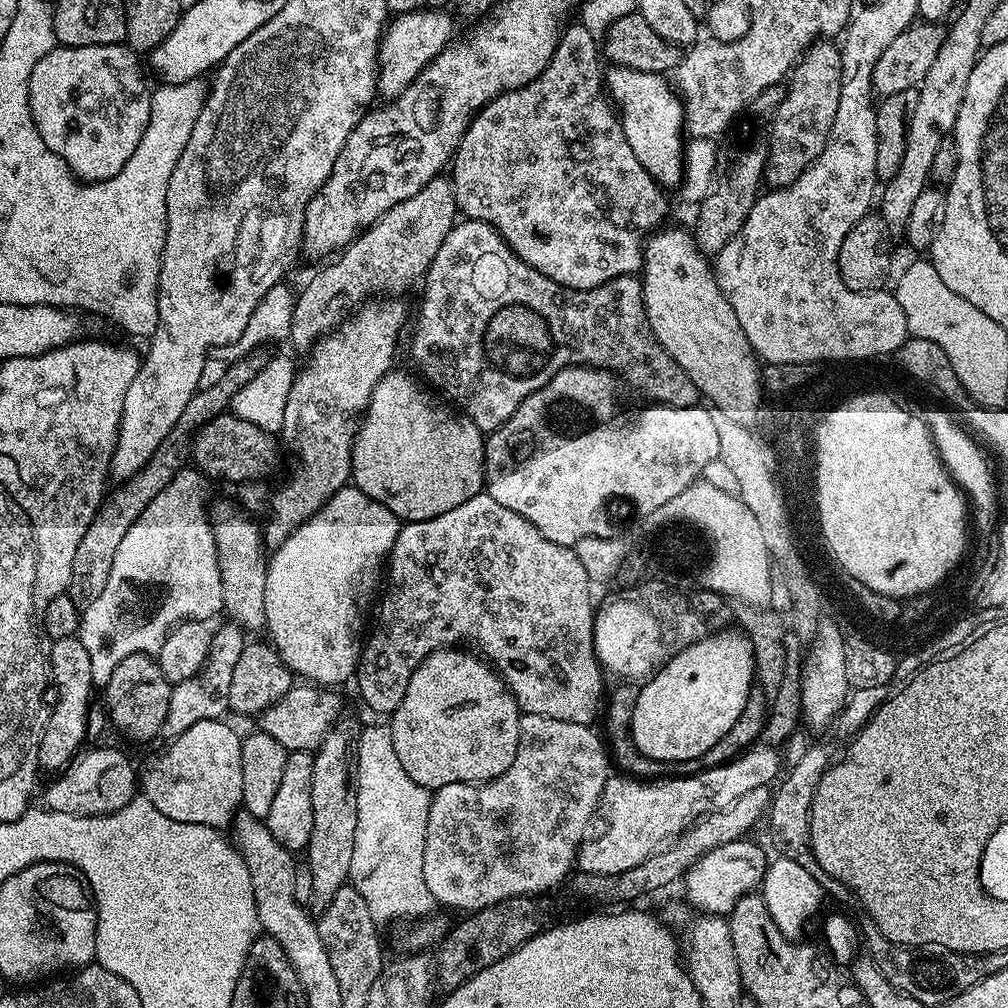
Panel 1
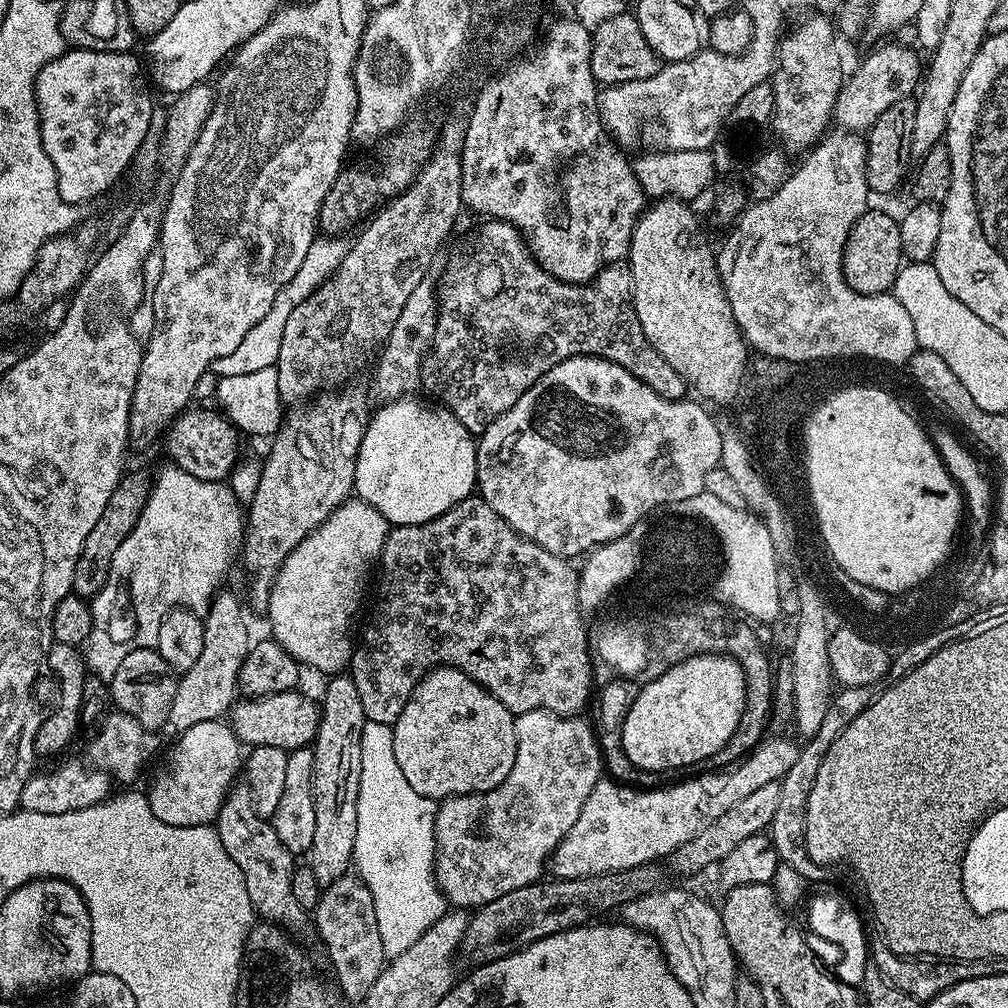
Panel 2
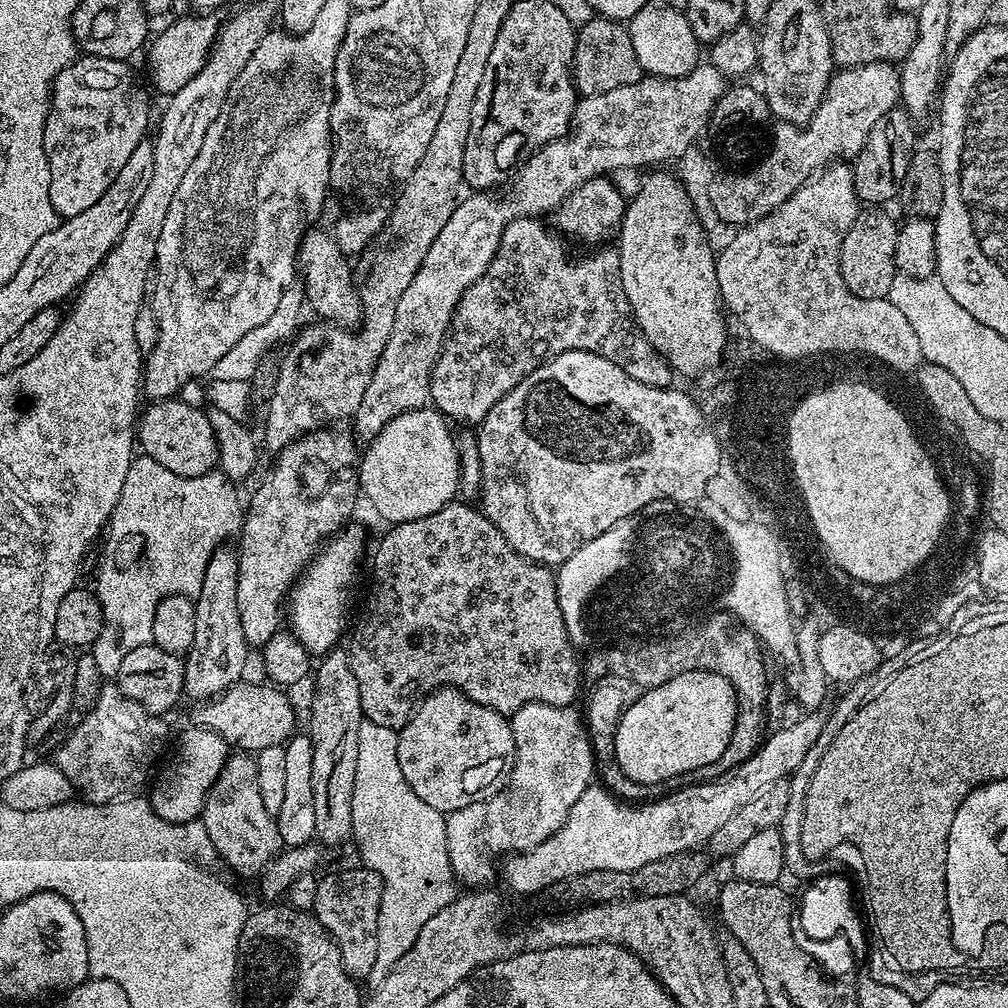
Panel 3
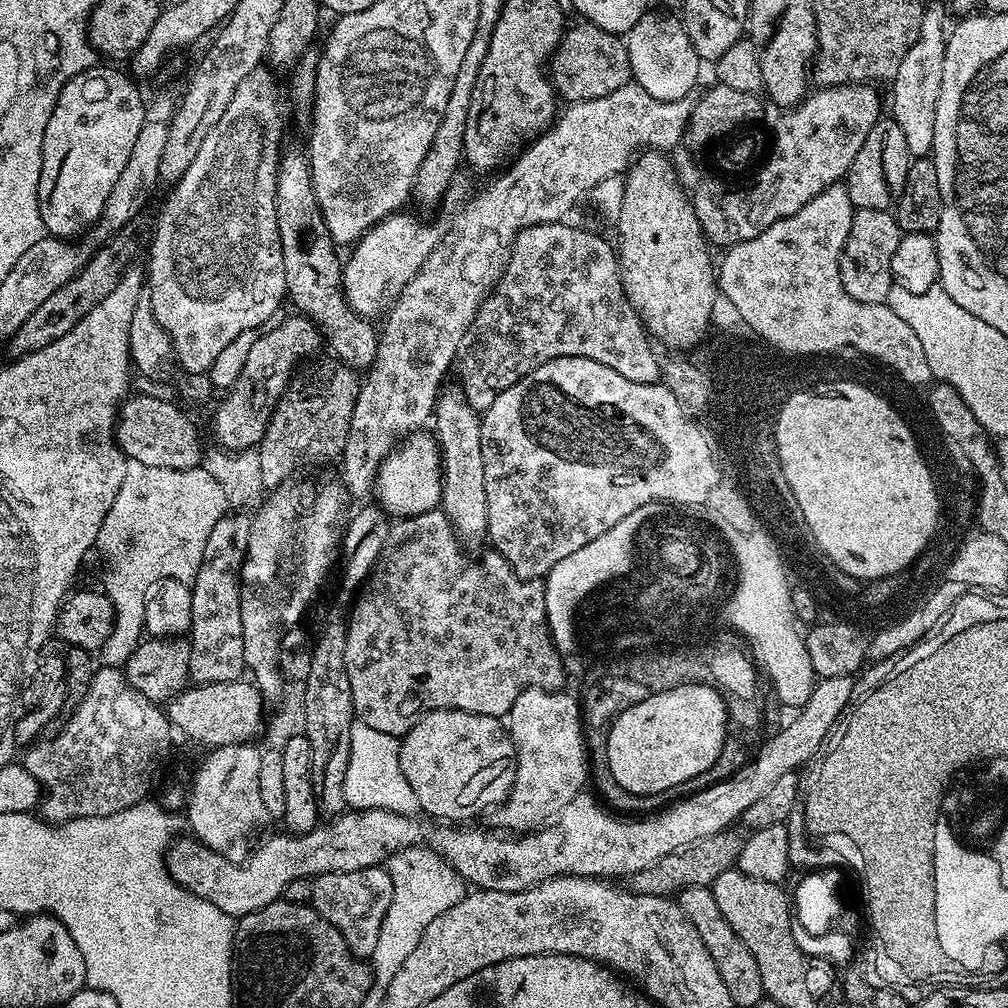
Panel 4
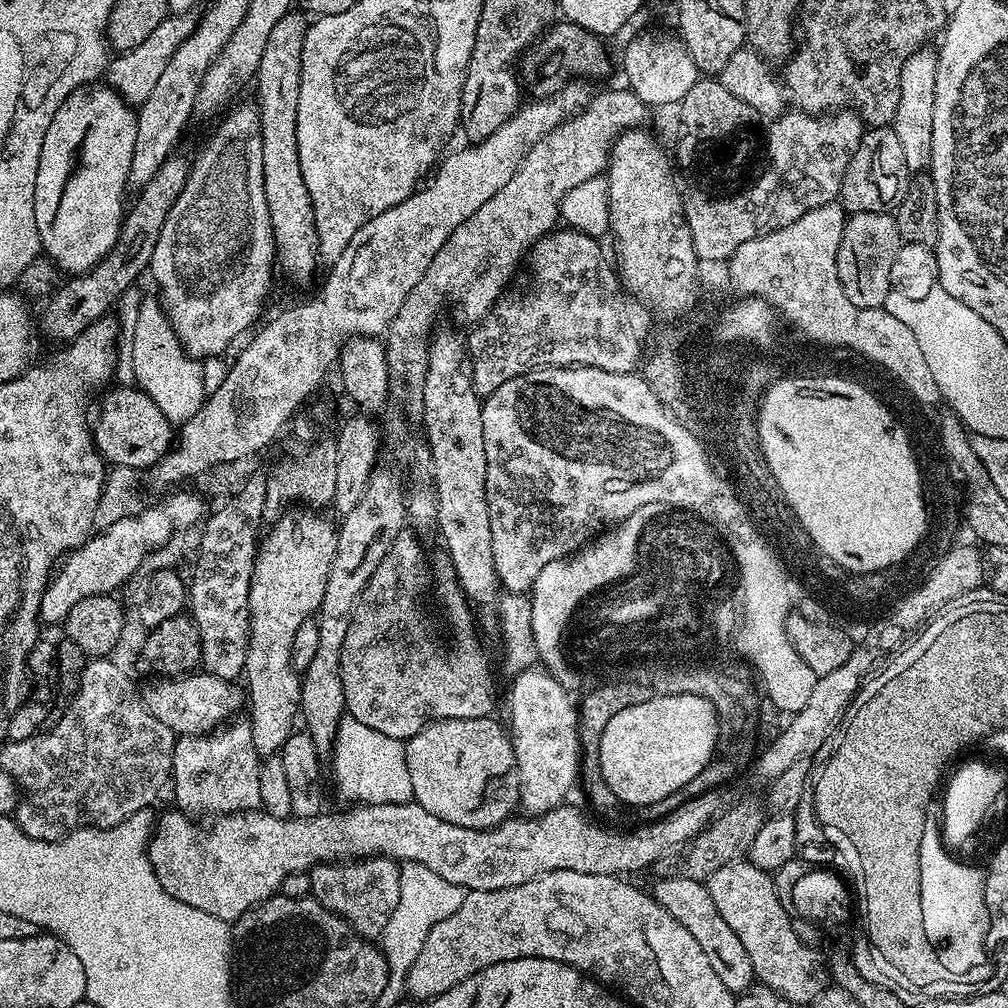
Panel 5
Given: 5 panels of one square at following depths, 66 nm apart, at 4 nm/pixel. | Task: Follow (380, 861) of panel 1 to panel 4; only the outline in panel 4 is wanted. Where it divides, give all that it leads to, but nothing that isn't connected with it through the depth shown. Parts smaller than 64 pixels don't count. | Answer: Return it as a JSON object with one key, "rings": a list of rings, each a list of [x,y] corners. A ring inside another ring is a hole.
{"rings":[[[356,722],[350,730],[350,762],[346,766],[346,786],[344,787],[344,803],[349,809],[363,810],[377,808],[386,812],[411,813],[419,809],[418,798],[410,790],[410,782],[402,774],[400,765],[400,740],[390,734],[382,734],[382,730],[373,730],[371,726]],[[413,846],[391,853],[386,867],[394,882],[394,898],[390,898],[390,910],[386,918],[382,918],[378,946],[374,946],[374,954],[370,958],[372,992],[376,994],[383,994],[390,982],[394,982],[394,974],[398,974],[402,962],[406,962],[406,958],[410,958],[410,953],[418,947],[422,934],[426,934],[426,926],[430,926],[438,914],[446,914],[452,904],[466,895],[465,881],[431,847]]]}

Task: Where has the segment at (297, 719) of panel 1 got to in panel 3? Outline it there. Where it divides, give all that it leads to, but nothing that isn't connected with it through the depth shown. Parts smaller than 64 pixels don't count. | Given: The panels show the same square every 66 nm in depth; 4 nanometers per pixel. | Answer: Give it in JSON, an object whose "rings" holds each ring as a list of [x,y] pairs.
{"rings":[[[241,682],[228,688],[214,700],[201,703],[195,723],[221,736],[233,749],[244,754],[266,750],[266,746],[278,746],[292,739],[296,728],[296,712],[288,701],[287,691],[271,683],[247,684]]]}

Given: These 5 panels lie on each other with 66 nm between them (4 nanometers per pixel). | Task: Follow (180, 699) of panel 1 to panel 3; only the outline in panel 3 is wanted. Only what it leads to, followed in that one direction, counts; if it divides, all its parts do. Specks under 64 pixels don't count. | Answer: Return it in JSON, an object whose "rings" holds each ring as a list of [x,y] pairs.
{"rings":[[[228,546],[217,548],[206,566],[202,590],[194,598],[194,642],[184,660],[184,696],[195,702],[207,702],[220,696],[228,688],[241,683],[248,664],[250,645],[242,634],[238,618],[238,562],[237,553]]]}

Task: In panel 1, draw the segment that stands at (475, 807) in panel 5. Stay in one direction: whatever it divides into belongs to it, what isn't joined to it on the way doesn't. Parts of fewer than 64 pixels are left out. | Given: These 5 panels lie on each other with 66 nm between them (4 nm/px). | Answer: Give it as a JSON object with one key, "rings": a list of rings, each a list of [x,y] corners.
{"rings":[[[460,646],[439,648],[434,654],[427,656],[414,670],[414,674],[410,678],[410,686],[406,686],[406,694],[402,698],[402,702],[398,702],[398,706],[390,714],[390,727],[398,760],[402,762],[402,768],[406,770],[406,774],[410,774],[410,778],[414,778],[414,782],[418,782],[418,786],[422,790],[435,790],[447,784],[485,784],[488,780],[506,774],[506,770],[510,770],[510,762],[514,762],[514,758],[518,754],[520,721],[522,719],[520,703],[514,698],[514,694],[508,690],[508,686],[500,677],[500,673],[488,663],[487,659],[481,658],[475,651],[472,653],[463,652],[464,650]]]}

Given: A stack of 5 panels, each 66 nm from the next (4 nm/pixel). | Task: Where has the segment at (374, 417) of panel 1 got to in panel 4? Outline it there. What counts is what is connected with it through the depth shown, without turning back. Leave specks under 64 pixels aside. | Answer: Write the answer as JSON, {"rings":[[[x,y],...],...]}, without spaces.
{"rings":[[[421,430],[403,437],[402,443],[388,453],[376,471],[374,496],[377,496],[379,507],[392,518],[417,516],[423,512],[431,512],[440,504],[443,492],[444,470],[440,467],[440,447],[436,445],[435,435],[431,431]]]}

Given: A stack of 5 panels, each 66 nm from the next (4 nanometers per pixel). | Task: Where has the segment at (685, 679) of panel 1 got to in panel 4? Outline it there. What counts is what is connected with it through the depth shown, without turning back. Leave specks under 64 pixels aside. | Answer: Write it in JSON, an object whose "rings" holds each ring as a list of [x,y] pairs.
{"rings":[[[684,684],[674,686],[670,690],[653,692],[642,702],[630,704],[627,708],[623,708],[613,720],[612,727],[608,730],[608,741],[606,742],[606,758],[610,762],[610,774],[614,774],[614,782],[618,782],[618,786],[622,786],[622,790],[626,790],[630,794],[657,796],[659,792],[668,792],[674,786],[678,786],[682,782],[690,782],[690,778],[698,778],[698,774],[710,770],[714,766],[718,754],[725,751],[729,731],[728,704],[717,688],[712,688],[708,684]]]}

